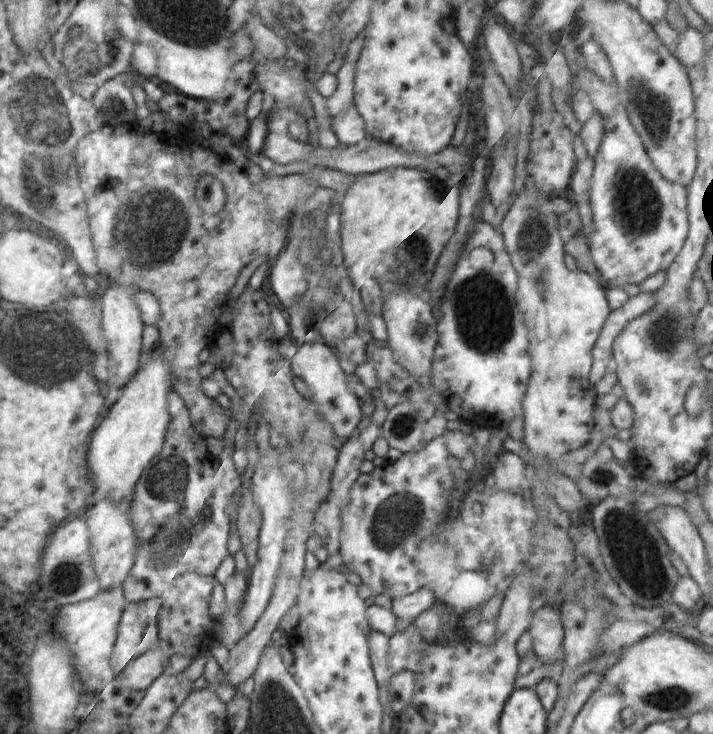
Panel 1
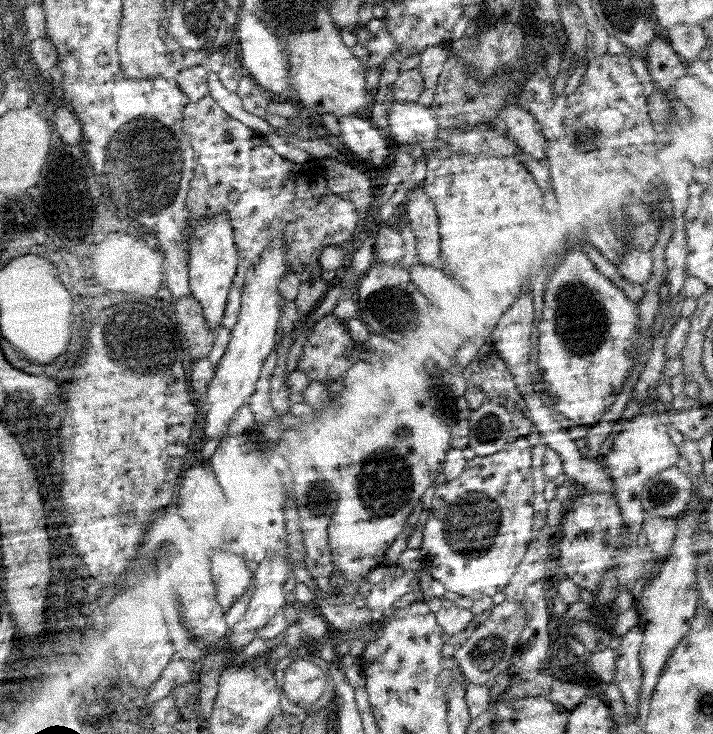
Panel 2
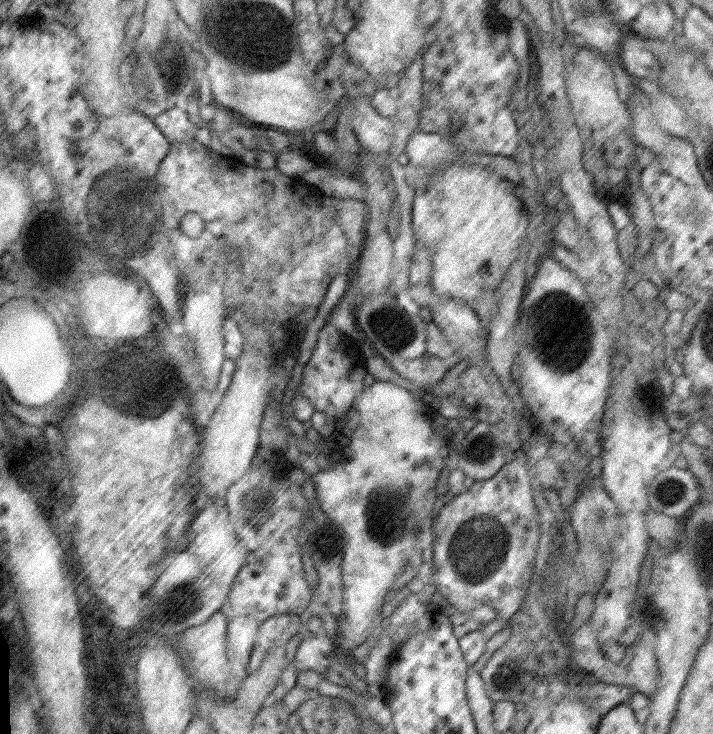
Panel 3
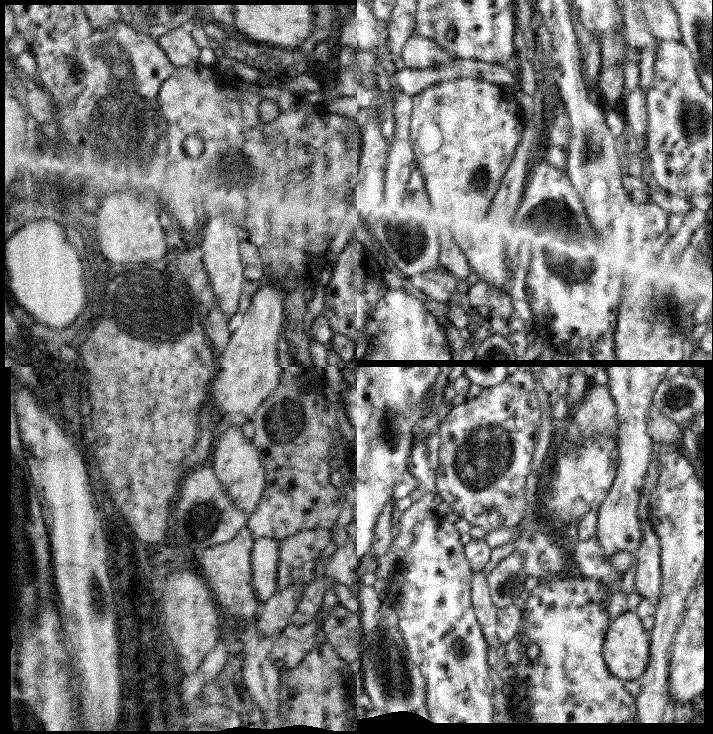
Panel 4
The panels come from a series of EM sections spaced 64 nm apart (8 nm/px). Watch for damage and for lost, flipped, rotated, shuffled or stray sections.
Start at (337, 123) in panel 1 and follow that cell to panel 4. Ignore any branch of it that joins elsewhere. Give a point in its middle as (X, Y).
(418, 53)

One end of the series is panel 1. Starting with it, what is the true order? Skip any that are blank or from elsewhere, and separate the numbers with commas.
1, 4, 3, 2

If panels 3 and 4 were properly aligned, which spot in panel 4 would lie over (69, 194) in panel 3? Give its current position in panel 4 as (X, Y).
(73, 113)

